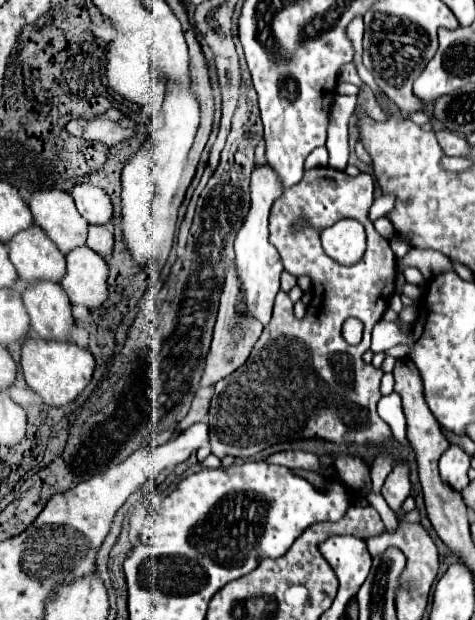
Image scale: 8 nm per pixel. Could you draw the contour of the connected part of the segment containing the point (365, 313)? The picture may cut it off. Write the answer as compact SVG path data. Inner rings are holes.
M317 166L305 170L301 182L285 190L283 196L273 204L269 216L269 242L277 248L283 268L289 274L297 278L300 276L311 278L315 296L307 306L305 316L299 320L293 314L293 302L289 300L289 296L285 292L279 292L275 300L273 318L263 328L263 334L259 336L249 360L241 368L237 368L237 372L233 372L231 376L215 384L215 394L209 408L209 442L211 442L211 454L215 454L217 458L223 458L227 454L235 458L251 458L271 444L297 440L301 436L305 438L317 436L317 438L333 440L337 444L341 444L341 440L355 442L355 444L393 442L391 428L377 414L377 402L381 398L379 382L383 372L377 370L373 364L363 362L363 354L369 350L371 344L371 328L381 320L383 312L389 308L391 296L395 292L395 276L397 276L397 258L389 248L389 242L373 228L373 224L367 218L367 210L373 204L373 190L375 190L375 182L369 174L347 176L345 172L333 170L329 166L325 168ZM343 218L353 218L361 222L365 232L369 234L367 250L355 266L337 264L321 248L321 240L319 240L321 230L331 226L331 222ZM349 316L355 316L363 322L363 340L357 346L347 344L345 338L341 336L341 326Z

